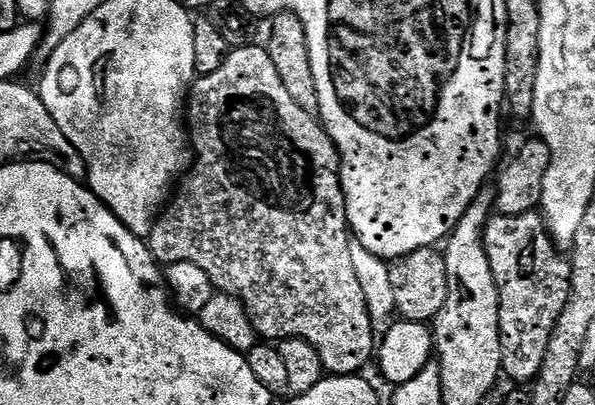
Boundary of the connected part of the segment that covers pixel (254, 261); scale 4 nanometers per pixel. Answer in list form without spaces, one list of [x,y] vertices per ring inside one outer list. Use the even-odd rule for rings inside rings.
[[[257,45],[230,49],[219,72],[202,74],[194,81],[187,95],[187,129],[196,158],[187,177],[180,183],[179,189],[172,195],[171,201],[162,209],[157,223],[154,224],[147,239],[149,250],[158,263],[186,262],[203,268],[203,272],[211,276],[214,291],[235,296],[243,304],[243,308],[247,308],[247,316],[251,316],[251,324],[262,339],[307,340],[307,344],[311,344],[311,348],[319,352],[319,360],[323,360],[330,375],[360,375],[365,370],[364,366],[375,358],[375,324],[367,312],[367,300],[363,300],[363,287],[355,277],[355,267],[351,260],[351,231],[345,211],[345,193],[341,187],[341,155],[337,153],[337,145],[329,139],[329,132],[324,125],[314,115],[299,108],[295,100],[291,100],[287,88],[283,88],[283,80],[279,80],[279,71],[275,64],[271,64],[268,49],[264,45]]]

